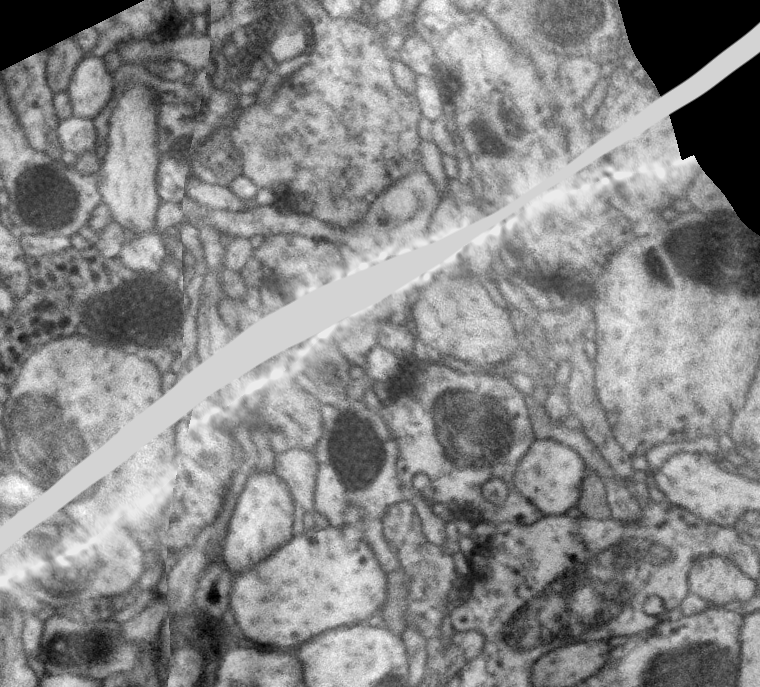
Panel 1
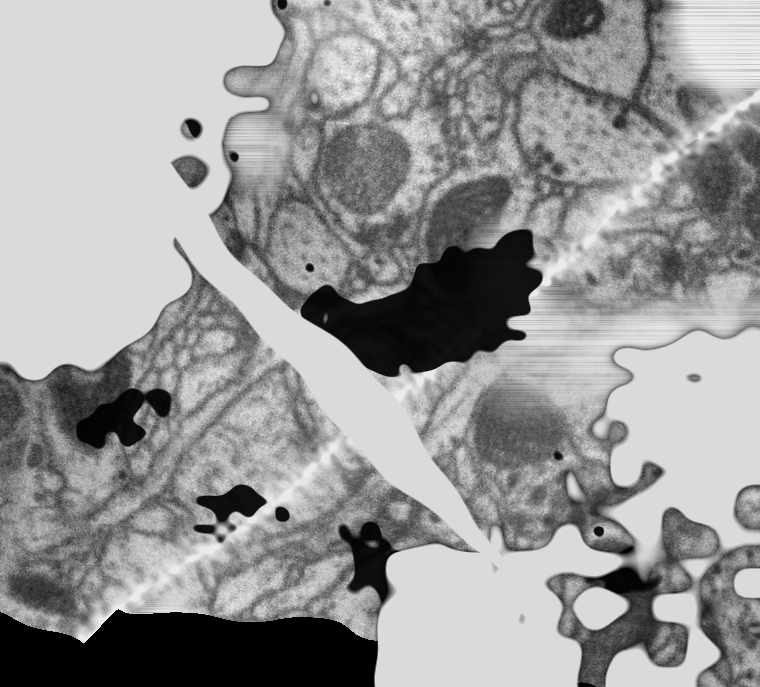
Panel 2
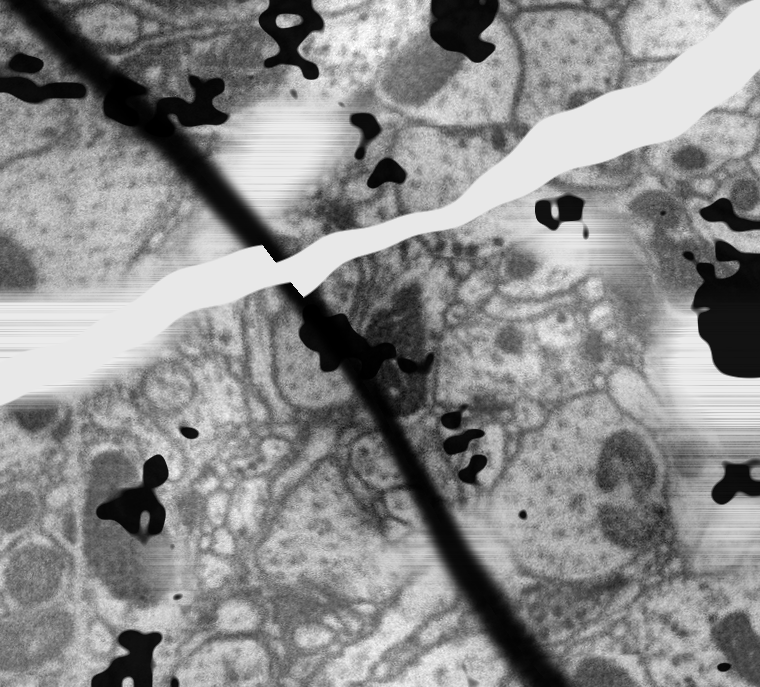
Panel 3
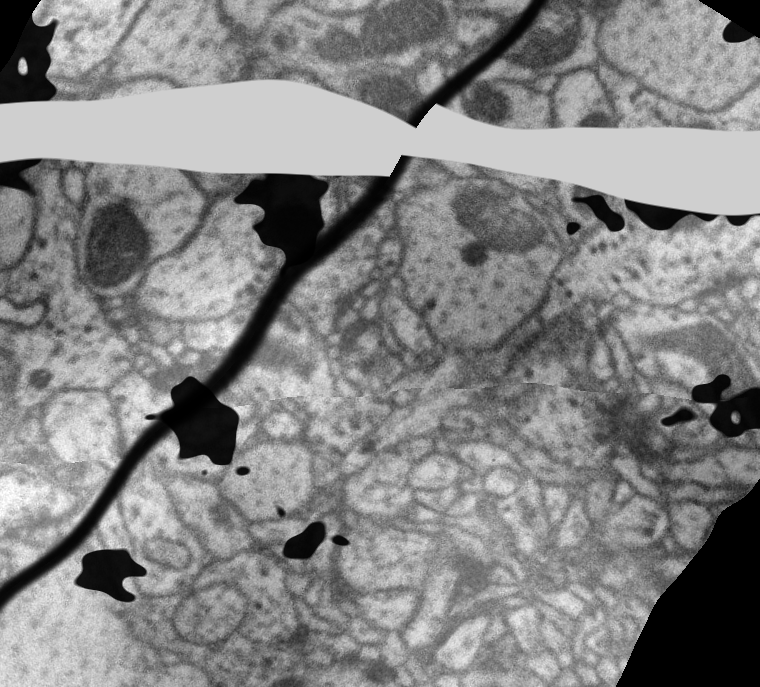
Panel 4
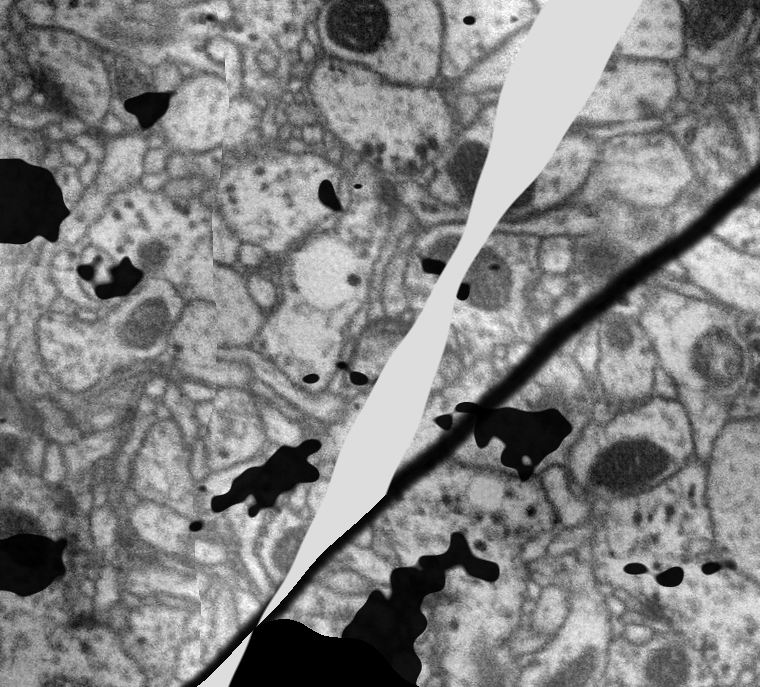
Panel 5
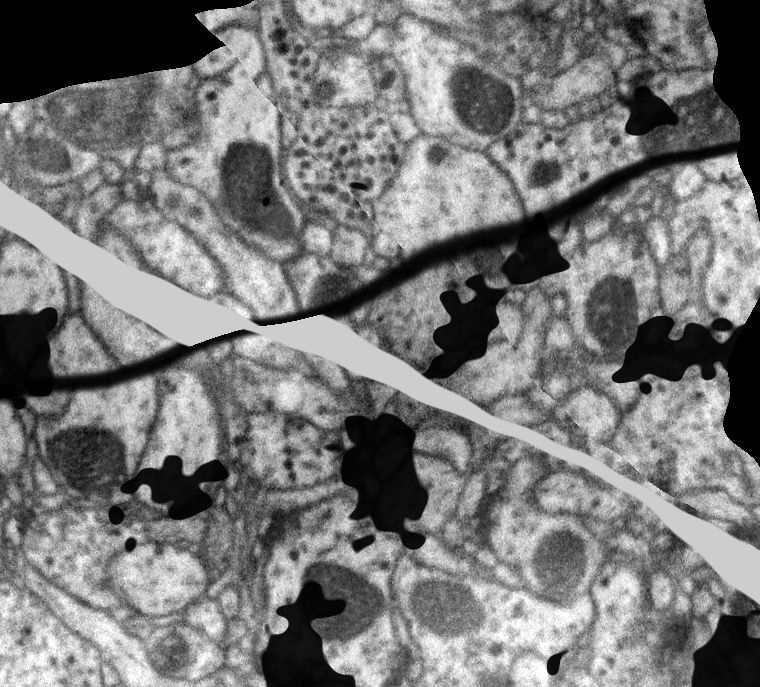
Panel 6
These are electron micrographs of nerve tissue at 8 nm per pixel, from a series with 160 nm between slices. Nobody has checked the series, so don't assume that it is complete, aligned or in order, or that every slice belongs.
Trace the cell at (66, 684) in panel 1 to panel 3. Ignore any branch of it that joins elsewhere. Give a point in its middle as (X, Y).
(747, 240)

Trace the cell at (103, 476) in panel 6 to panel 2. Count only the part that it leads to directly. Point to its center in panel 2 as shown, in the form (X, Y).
(597, 38)

